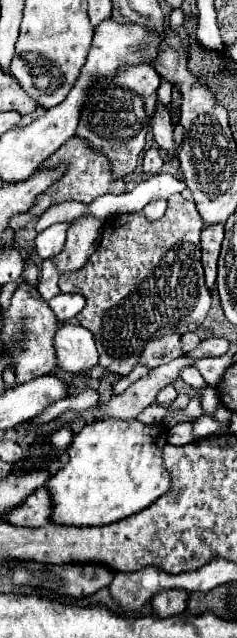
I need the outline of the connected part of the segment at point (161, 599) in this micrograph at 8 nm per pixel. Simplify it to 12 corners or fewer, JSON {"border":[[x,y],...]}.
{"border":[[168,589],[152,597],[158,617],[174,617],[186,609],[188,593]]}

